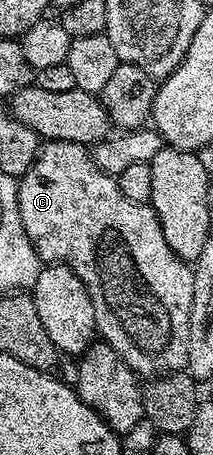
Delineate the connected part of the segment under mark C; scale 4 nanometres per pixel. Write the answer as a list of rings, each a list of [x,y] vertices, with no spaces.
[[[54,139],[42,142],[36,155],[33,156],[33,164],[27,169],[25,175],[20,176],[17,184],[17,200],[19,201],[19,217],[23,221],[23,229],[27,229],[27,237],[31,241],[31,245],[35,249],[35,253],[39,253],[42,264],[48,265],[51,263],[65,263],[75,273],[75,277],[79,277],[79,281],[83,281],[83,285],[87,289],[87,293],[91,297],[91,305],[95,305],[95,321],[97,322],[97,335],[104,342],[111,345],[111,349],[115,349],[115,353],[119,353],[119,357],[123,357],[123,361],[132,371],[136,371],[141,377],[156,377],[158,375],[168,375],[170,371],[179,371],[185,367],[187,361],[187,333],[189,332],[189,322],[191,321],[191,297],[195,297],[195,277],[193,276],[193,268],[184,259],[180,259],[173,250],[171,245],[167,245],[167,237],[163,237],[163,229],[159,225],[157,215],[153,212],[152,206],[149,203],[136,203],[135,201],[127,201],[127,197],[123,197],[123,193],[119,189],[116,178],[107,173],[100,171],[95,165],[90,148],[83,143],[75,141],[55,141]]]

